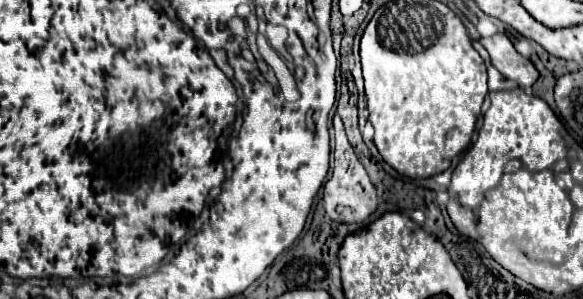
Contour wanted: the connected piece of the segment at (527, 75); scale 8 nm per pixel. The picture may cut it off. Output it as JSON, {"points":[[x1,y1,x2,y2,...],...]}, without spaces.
{"points":[[493,34,489,38,479,38,479,42,487,48,491,64,507,78,517,82,521,88,529,88,539,78,539,72,531,64,531,60,523,58,511,40,505,34]]}

